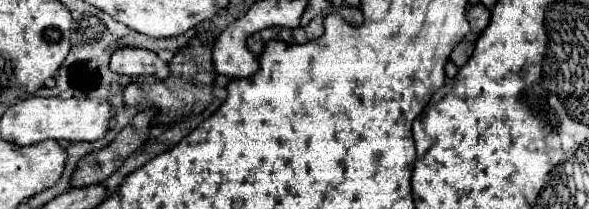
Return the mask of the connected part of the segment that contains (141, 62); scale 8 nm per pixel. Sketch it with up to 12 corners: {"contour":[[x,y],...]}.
{"contour":[[121,48],[109,68],[131,78],[169,76],[167,64],[151,50]]}

